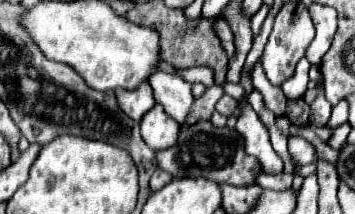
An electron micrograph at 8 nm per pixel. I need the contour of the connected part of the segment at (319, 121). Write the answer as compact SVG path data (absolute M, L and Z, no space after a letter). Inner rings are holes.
M323 87L317 91L313 103L311 103L311 123L315 127L325 127L327 119L331 115L331 103L325 99L325 91Z

